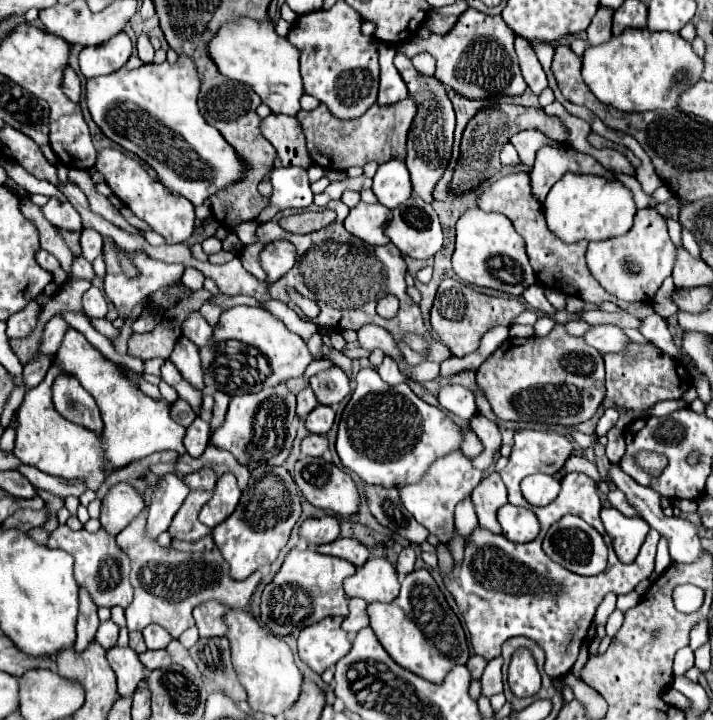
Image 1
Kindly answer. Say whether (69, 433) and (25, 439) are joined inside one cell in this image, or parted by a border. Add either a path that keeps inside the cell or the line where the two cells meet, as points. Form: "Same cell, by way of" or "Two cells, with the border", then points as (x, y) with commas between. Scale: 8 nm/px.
Same cell, by way of (31, 441)

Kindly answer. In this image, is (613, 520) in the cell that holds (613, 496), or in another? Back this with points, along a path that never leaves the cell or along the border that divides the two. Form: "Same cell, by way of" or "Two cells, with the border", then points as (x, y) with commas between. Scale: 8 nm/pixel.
Two cells, with the border (611, 507), (616, 508), (617, 510), (619, 510), (619, 512), (622, 512), (622, 514), (628, 516), (629, 518), (639, 516)

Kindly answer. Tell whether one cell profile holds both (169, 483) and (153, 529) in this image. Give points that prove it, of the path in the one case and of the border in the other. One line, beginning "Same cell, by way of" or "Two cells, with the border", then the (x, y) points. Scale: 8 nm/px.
Same cell, by way of (168, 506)

